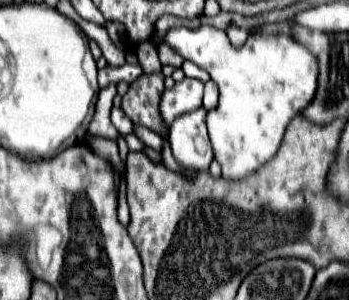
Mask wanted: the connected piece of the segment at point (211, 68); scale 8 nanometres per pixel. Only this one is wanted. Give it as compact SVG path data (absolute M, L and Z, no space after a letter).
M202 25L198 29L170 29L164 43L206 69L220 87L218 107L208 111L206 123L224 179L248 177L268 163L276 155L288 123L312 103L318 89L316 57L286 33L250 33L248 41L236 49L222 29Z

